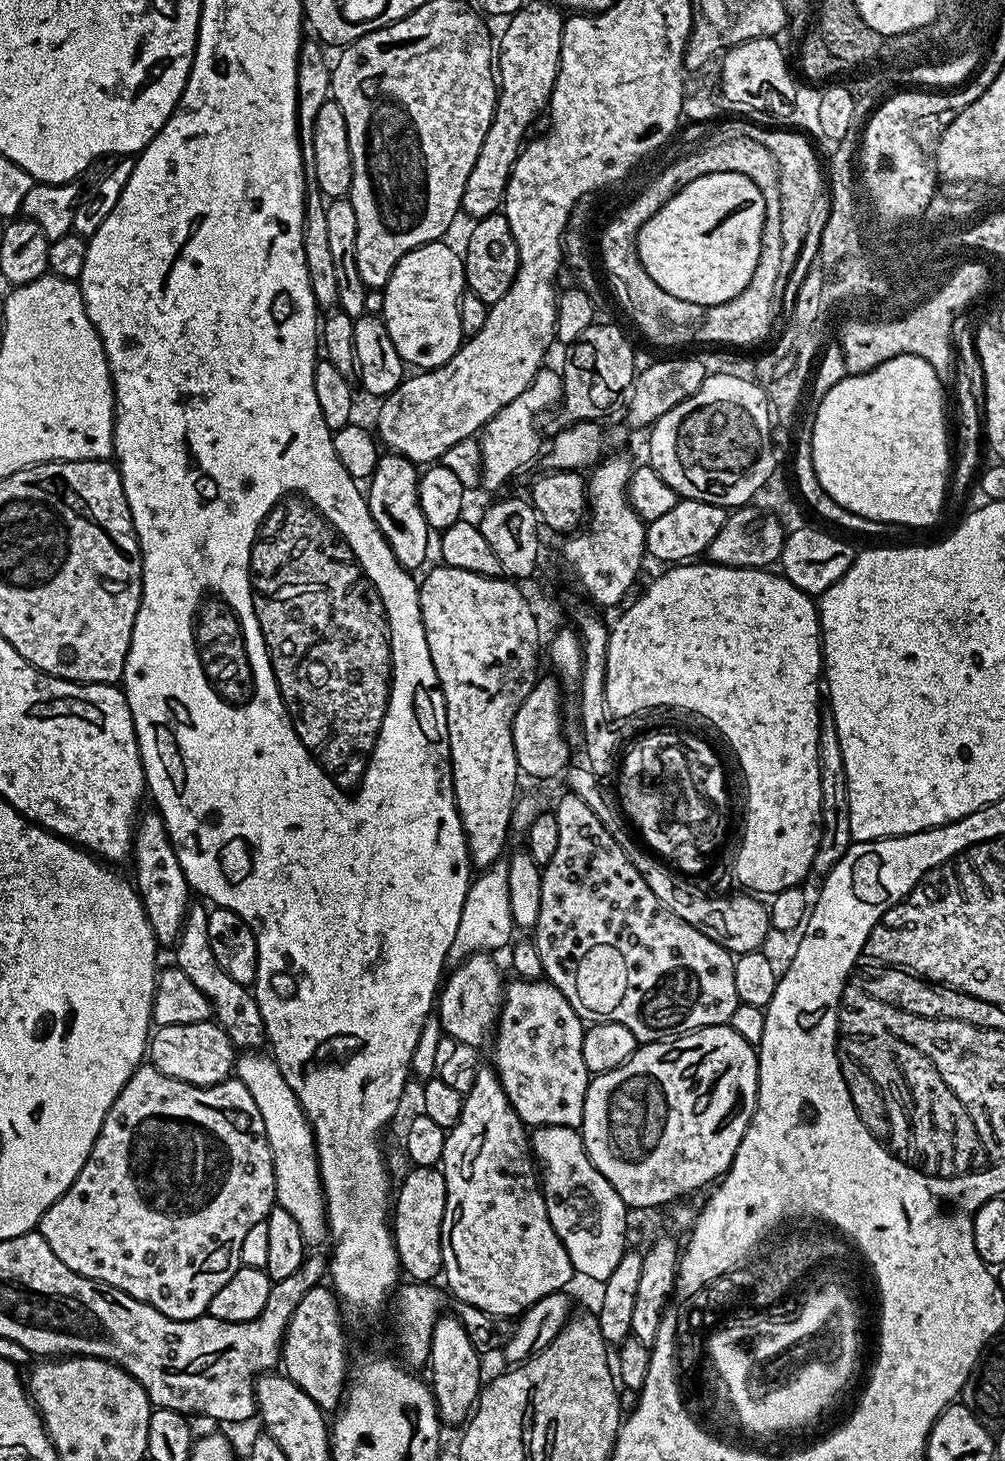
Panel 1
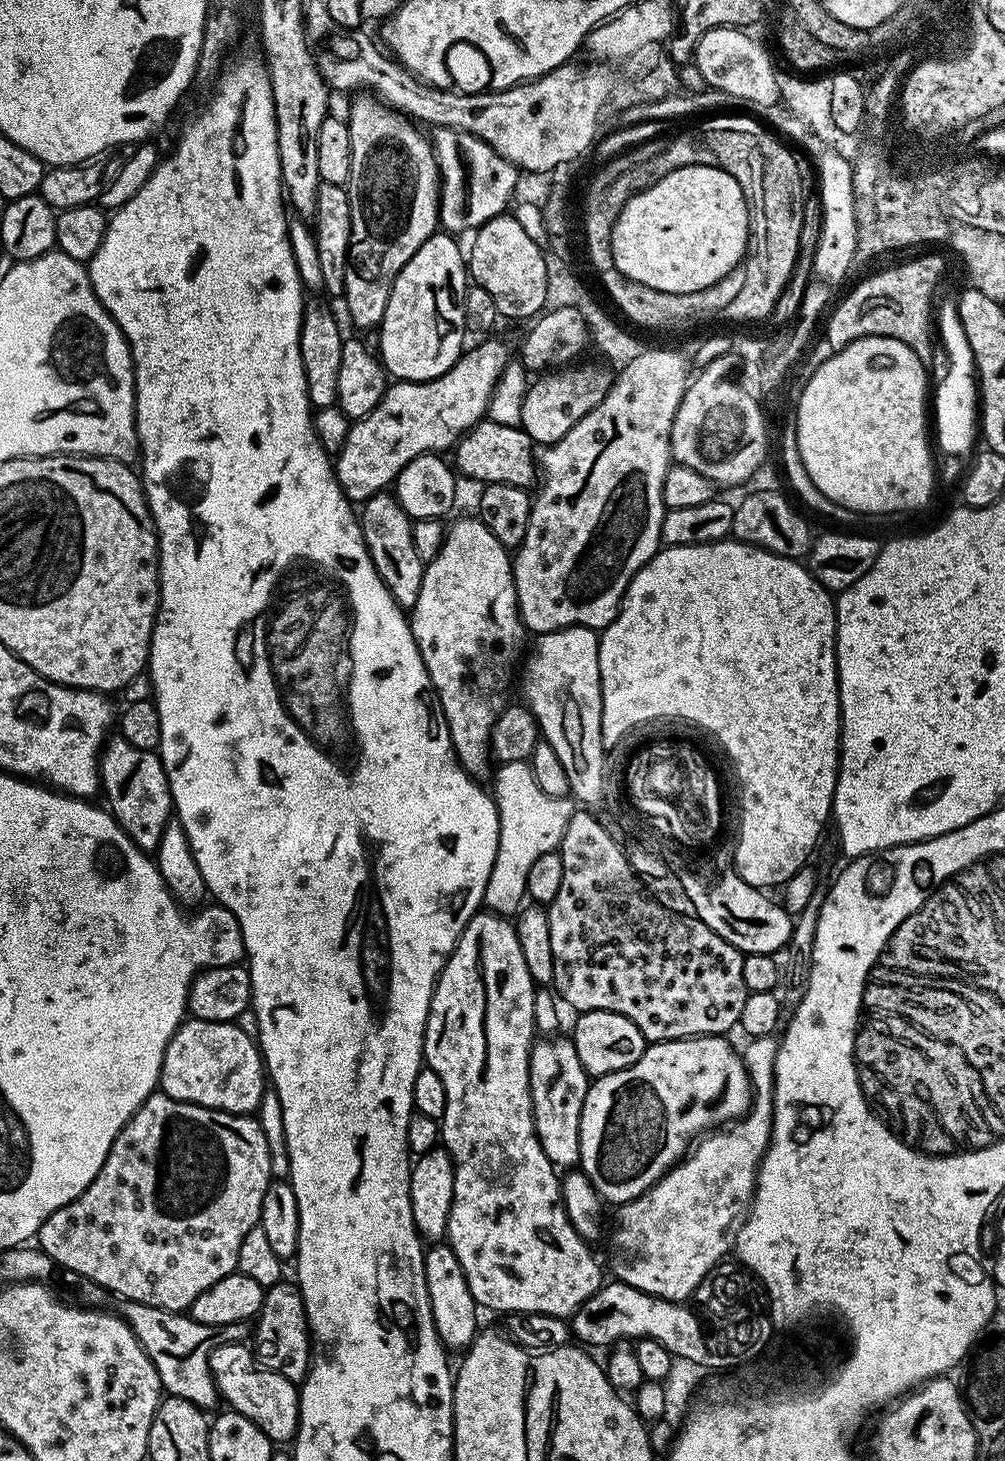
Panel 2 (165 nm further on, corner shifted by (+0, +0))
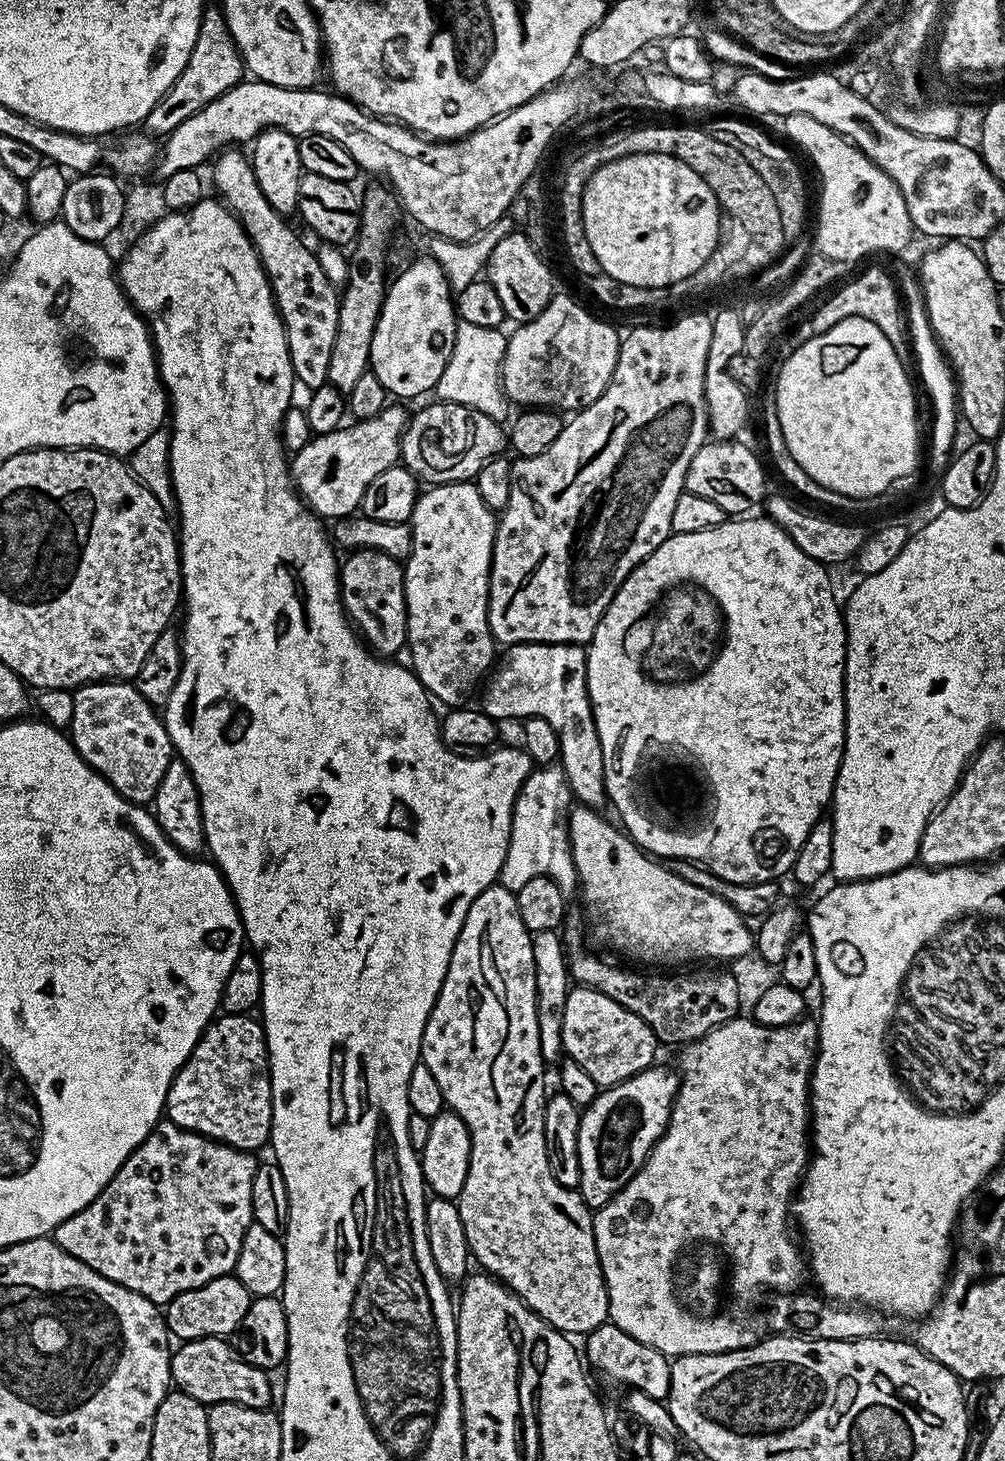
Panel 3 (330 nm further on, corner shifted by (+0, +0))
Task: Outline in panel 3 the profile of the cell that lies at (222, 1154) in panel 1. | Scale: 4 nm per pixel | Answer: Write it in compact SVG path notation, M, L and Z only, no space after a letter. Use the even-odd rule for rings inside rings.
M167 1118L161 1119L150 1135L128 1155L126 1162L122 1162L122 1166L116 1171L114 1178L110 1178L108 1185L85 1208L63 1220L54 1229L56 1244L62 1250L66 1250L66 1254L78 1258L78 1262L86 1262L86 1266L102 1274L102 1278L110 1278L110 1282L118 1282L118 1286L126 1286L126 1290L134 1290L142 1294L142 1298L154 1302L157 1306L166 1306L178 1294L202 1286L219 1276L227 1276L235 1269L238 1250L242 1250L242 1238L248 1227L254 1223L252 1191L254 1190L254 1174L258 1167L256 1158L251 1152L221 1144L219 1140L211 1140L209 1136L199 1136L196 1132L180 1128Z

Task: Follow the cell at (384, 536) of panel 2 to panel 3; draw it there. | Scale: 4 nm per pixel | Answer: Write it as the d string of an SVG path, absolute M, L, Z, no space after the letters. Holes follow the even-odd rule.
M358 548L347 553L348 561L339 565L340 598L345 613L354 625L355 631L366 641L373 653L384 658L395 657L395 652L405 647L408 639L408 611L404 593L404 569L401 561L390 558L373 548Z

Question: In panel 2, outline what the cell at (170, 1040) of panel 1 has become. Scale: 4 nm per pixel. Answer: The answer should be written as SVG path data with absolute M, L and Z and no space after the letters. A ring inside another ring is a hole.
M185 1019L164 1051L158 1088L170 1098L203 1108L239 1116L255 1113L266 1091L262 1053L257 1041L247 1036L235 1022Z

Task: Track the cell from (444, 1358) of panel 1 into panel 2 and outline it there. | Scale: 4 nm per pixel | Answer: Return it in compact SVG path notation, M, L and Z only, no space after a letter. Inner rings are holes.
M436 1242L424 1253L424 1269L426 1270L426 1290L430 1294L430 1310L434 1314L434 1326L438 1330L438 1338L445 1349L467 1349L476 1339L476 1312L478 1305L470 1294L470 1286L466 1286L466 1274L462 1274L462 1262L458 1262L458 1254L454 1254L451 1244Z

